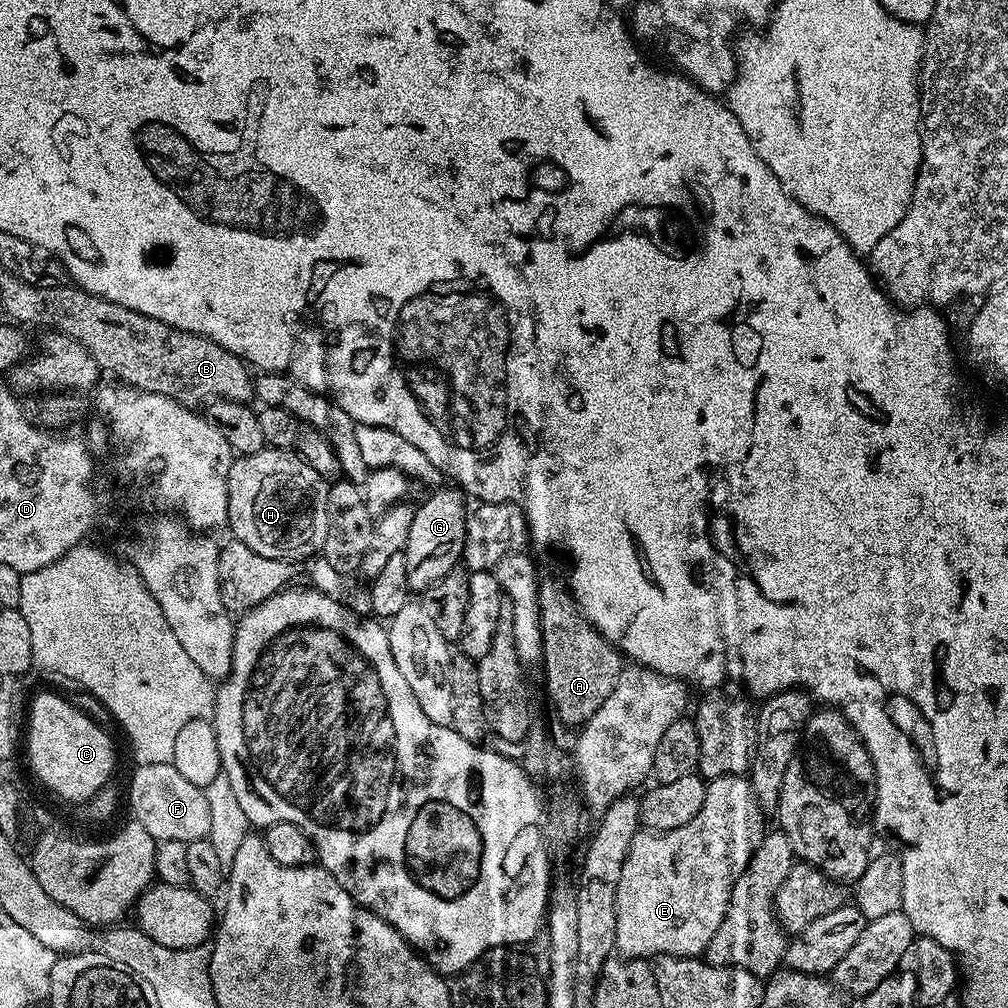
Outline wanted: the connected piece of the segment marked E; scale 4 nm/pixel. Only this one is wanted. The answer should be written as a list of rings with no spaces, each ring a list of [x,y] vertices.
[[[747,775],[719,776],[707,781],[707,785],[702,810],[698,810],[698,814],[694,814],[686,826],[665,832],[641,830],[634,834],[626,862],[622,862],[622,875],[618,878],[616,895],[616,952],[621,957],[630,960],[648,960],[661,956],[700,958],[707,953],[710,938],[718,934],[730,906],[734,882],[738,882],[754,850],[758,850],[766,825],[765,813],[760,801],[752,793],[752,781]]]

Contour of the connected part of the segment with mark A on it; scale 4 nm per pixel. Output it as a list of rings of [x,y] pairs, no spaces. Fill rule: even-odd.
[[[541,579],[538,586],[538,610],[542,622],[542,669],[548,700],[556,716],[564,724],[583,726],[598,711],[598,706],[610,698],[614,682],[625,668],[621,649],[604,637],[584,616],[584,611],[572,596],[572,589],[563,579]]]

